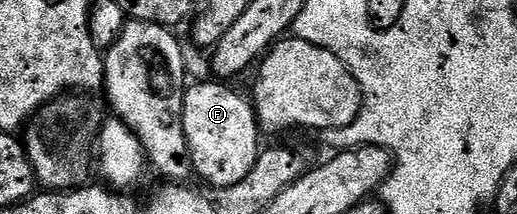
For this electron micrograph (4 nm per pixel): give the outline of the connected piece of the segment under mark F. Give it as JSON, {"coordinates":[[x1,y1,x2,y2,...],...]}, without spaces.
{"coordinates":[[202,82,187,89,182,97,182,123,195,175,211,182,214,188,221,188,240,184,254,170,260,153,260,127,258,115,247,99,245,102,236,91,229,90,229,85,214,82]]}

